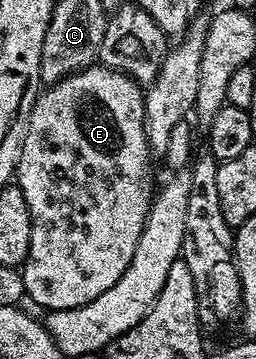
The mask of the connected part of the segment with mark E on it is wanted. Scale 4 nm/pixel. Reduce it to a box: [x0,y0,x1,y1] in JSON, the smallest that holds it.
[16,64,152,312]

